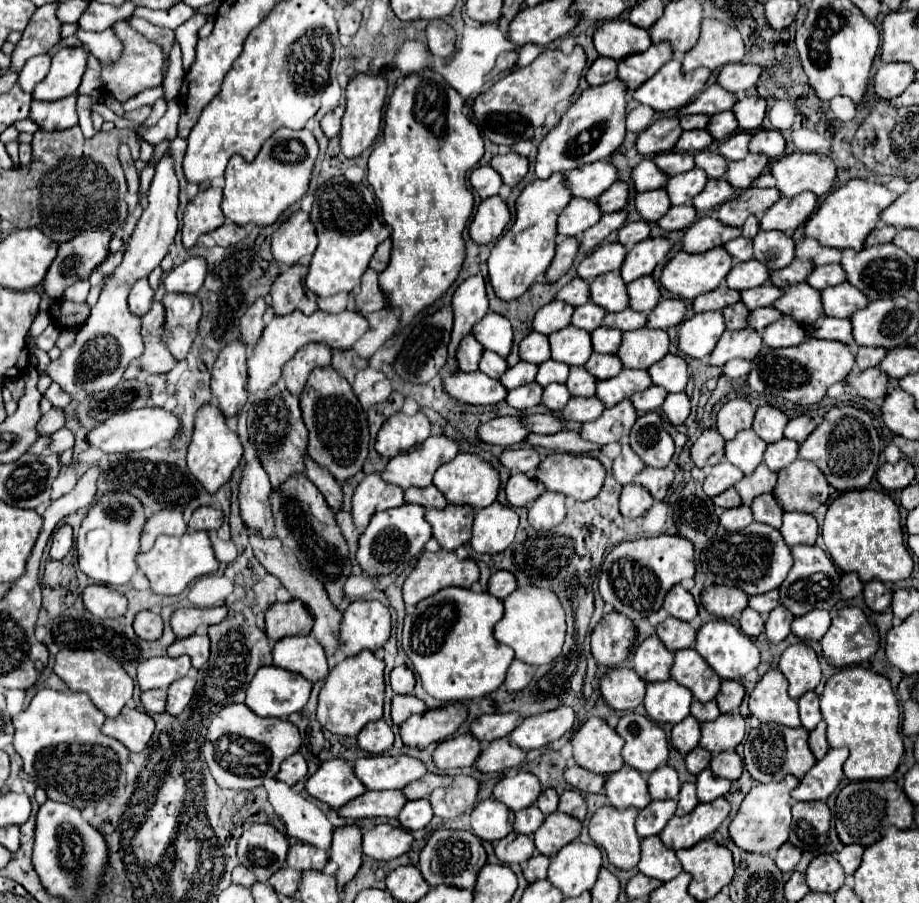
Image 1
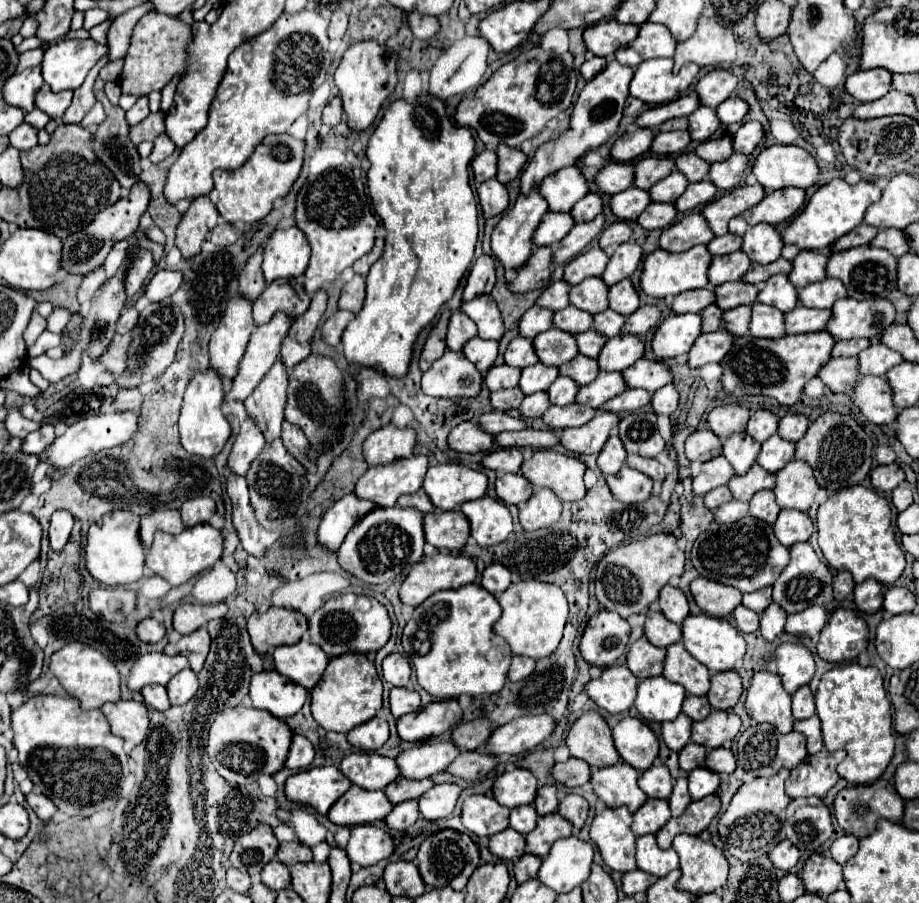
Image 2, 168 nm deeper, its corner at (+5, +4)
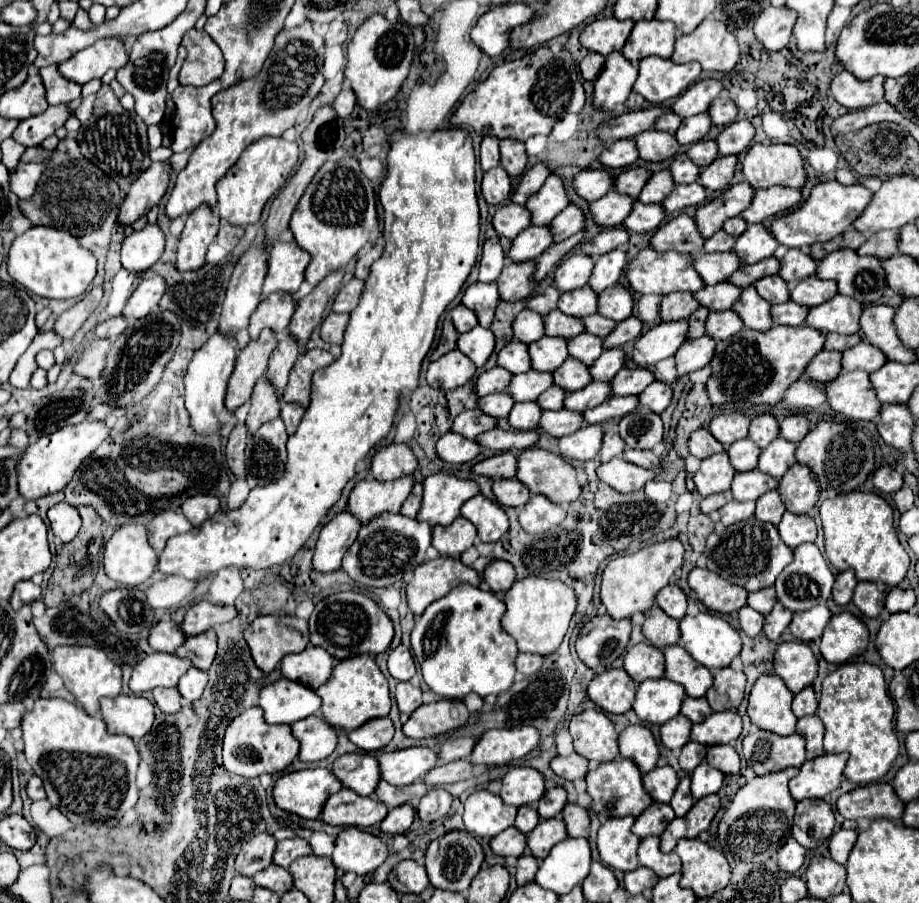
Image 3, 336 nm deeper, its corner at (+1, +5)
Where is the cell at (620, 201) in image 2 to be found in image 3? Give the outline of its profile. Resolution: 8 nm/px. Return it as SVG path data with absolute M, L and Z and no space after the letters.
M607 192L603 198L589 204L589 214L595 224L609 228L609 226L621 226L625 216L629 216L629 208L633 206L633 200L629 196L621 196L619 192Z

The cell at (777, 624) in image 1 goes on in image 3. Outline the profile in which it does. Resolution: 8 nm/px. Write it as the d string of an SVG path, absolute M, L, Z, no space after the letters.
M777 602L777 604L773 606L773 610L765 616L765 626L763 626L765 636L767 636L769 640L777 642L779 636L783 634L783 630L789 626L791 616L793 616L793 614L791 614L783 604Z

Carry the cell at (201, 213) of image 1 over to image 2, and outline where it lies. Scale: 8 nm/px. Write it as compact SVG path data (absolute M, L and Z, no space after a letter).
M209 195L191 201L191 207L177 225L177 237L175 237L175 245L179 247L183 257L193 257L201 251L201 243L207 239L207 233L213 231L217 219L219 213L211 203Z

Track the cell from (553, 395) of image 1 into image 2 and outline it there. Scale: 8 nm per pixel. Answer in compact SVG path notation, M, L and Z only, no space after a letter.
M537 391L533 395L527 395L519 407L519 413L521 417L541 417L547 409L551 407L551 401L549 401L549 395L545 391Z

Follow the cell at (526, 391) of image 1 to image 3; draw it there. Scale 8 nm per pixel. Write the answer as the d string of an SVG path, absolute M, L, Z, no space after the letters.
M499 392L499 394L487 394L483 398L477 400L477 408L493 418L507 418L511 408L513 408L513 400L507 392Z

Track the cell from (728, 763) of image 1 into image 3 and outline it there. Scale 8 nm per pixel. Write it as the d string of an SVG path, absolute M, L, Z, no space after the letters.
M709 746L707 748L707 762L721 770L723 774L737 774L739 772L739 754L729 746Z

